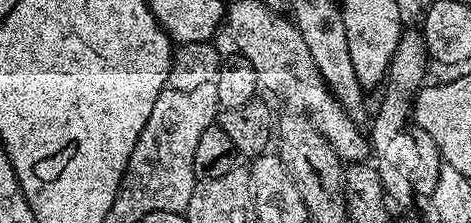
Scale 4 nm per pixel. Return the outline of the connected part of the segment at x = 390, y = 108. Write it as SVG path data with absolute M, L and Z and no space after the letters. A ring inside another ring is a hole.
M408 28L404 34L401 34L399 43L396 46L395 52L392 55L391 65L388 67L388 74L385 78L384 85L387 85L384 93L384 100L380 103L380 108L376 111L376 120L372 123L372 139L370 135L370 143L376 146L378 154L384 158L384 164L379 164L378 170L380 173L380 180L384 182L384 194L393 204L408 203L414 198L414 190L412 188L412 172L409 165L411 165L418 158L418 149L414 145L412 135L406 133L404 130L410 127L410 120L413 118L413 100L416 98L419 90L425 84L426 79L426 65L430 63L427 54L427 40L420 32Z

